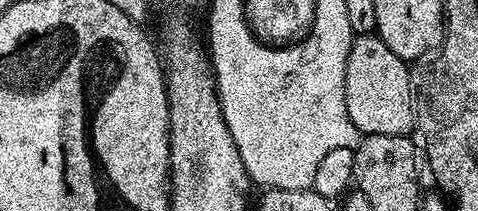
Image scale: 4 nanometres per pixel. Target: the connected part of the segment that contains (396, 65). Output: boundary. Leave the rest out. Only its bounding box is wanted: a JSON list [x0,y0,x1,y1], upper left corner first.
[345,34,417,136]

